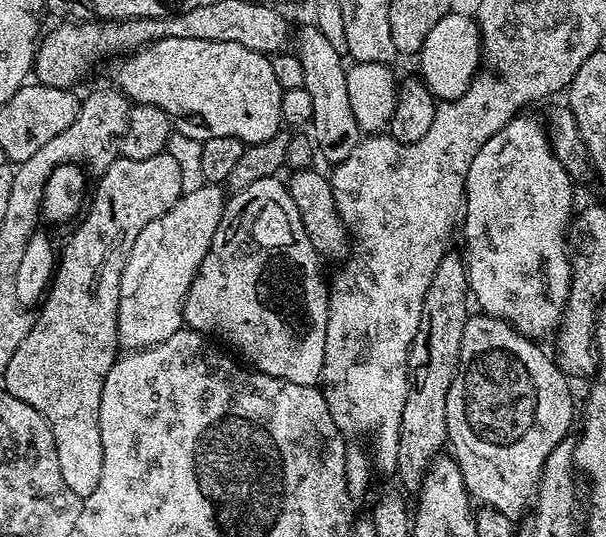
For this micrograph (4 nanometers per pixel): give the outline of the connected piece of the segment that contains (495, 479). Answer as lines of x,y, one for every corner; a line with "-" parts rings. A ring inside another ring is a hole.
479,311
468,316
461,335
459,370
449,383
449,399
445,399
447,445
450,456
461,467
467,492
476,502
501,511
506,517
519,519
530,508
538,494
545,459
557,443
568,440
571,424
577,421
577,405
571,394
572,382
554,360
547,358
542,344
522,337
500,317

